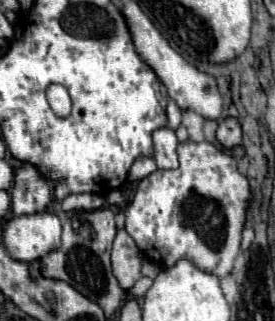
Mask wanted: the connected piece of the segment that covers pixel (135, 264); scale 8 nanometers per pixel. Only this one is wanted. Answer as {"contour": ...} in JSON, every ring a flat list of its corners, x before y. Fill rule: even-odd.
{"contour":[[125,229,117,231,117,237,113,241,111,261,113,261,113,273,119,285,125,291,129,291,133,283,141,277,141,257,135,241,129,237]]}

